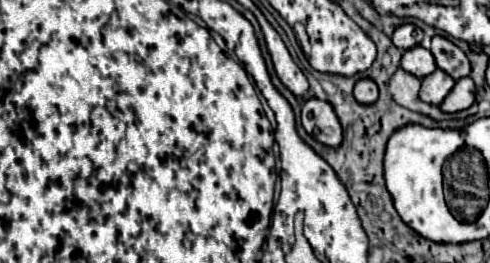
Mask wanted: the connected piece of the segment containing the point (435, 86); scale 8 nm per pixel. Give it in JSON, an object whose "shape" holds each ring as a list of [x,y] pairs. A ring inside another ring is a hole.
{"shape":[[[437,68],[427,78],[421,80],[419,96],[421,96],[423,102],[439,106],[443,102],[443,98],[449,94],[449,90],[453,88],[453,84],[455,84],[455,80],[447,72],[443,72],[441,68]]]}

